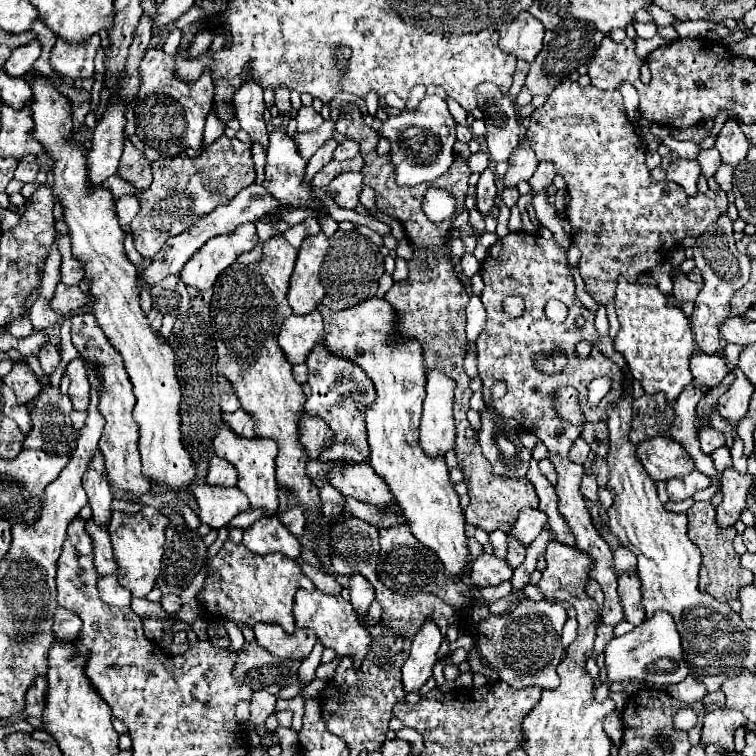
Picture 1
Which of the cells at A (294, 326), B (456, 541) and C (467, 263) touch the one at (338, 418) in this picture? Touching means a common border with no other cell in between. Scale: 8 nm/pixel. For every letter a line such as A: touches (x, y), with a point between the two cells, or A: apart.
A: touches (311, 351)
B: touches (372, 385)
C: apart

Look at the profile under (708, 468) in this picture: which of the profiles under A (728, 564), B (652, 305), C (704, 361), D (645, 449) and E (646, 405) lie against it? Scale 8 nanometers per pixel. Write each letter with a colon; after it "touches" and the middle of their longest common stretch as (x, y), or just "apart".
A: touches (702, 501)
B: touches (681, 391)
C: touches (699, 386)
D: touches (683, 448)
E: touches (672, 418)

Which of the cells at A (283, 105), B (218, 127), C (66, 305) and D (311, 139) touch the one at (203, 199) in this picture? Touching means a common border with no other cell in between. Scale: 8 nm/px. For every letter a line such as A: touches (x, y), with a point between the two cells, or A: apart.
A: apart
B: touches (213, 141)
C: apart
D: apart

